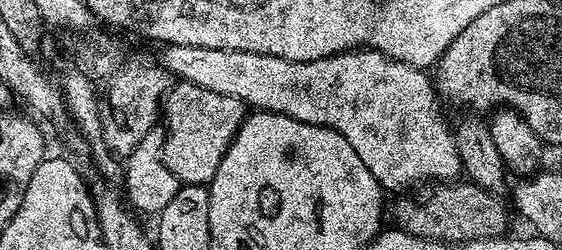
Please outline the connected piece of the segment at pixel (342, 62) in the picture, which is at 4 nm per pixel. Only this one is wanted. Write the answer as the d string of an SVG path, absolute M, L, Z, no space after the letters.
M168 45L162 51L165 52L159 55L161 66L178 80L199 85L199 89L223 93L223 97L235 97L246 108L274 111L295 121L326 127L347 137L347 145L359 153L363 165L371 169L375 181L379 181L386 192L405 193L412 183L421 183L424 179L453 181L462 174L459 149L453 140L450 124L445 124L441 116L442 104L434 80L430 76L428 79L425 76L428 74L422 68L395 61L382 51L354 49L342 51L339 55L328 55L319 61L287 61L267 53L203 49L203 45Z

